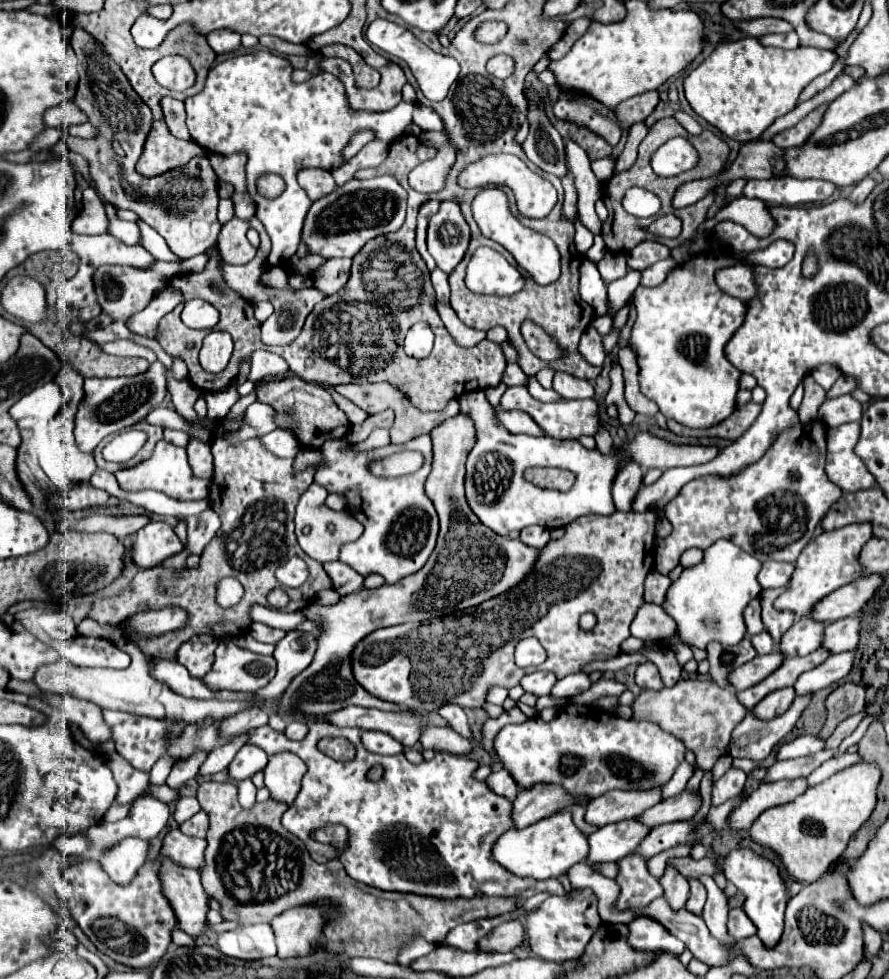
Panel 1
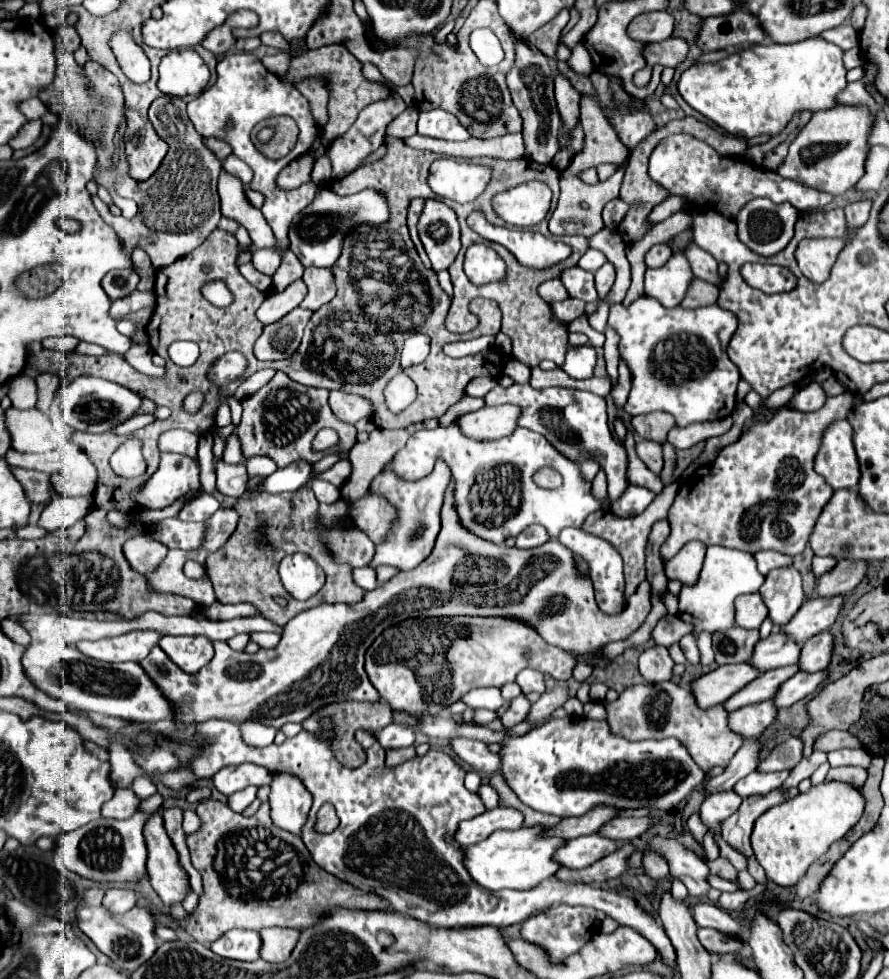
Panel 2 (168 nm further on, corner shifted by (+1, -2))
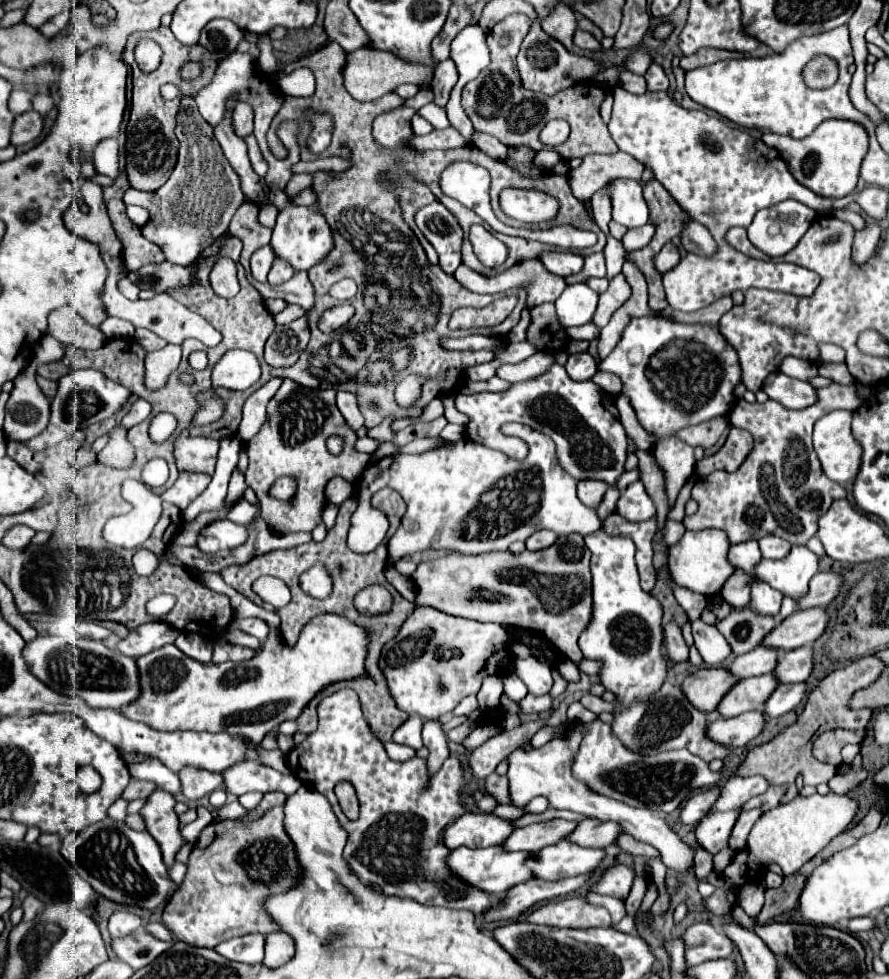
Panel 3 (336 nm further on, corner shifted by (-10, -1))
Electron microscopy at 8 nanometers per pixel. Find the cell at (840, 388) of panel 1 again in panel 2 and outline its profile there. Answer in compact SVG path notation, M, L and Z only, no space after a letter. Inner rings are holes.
M812 381L810 385L806 385L794 393L790 405L792 405L792 409L798 409L798 411L818 411L824 407L826 399L828 397L826 397L822 385Z

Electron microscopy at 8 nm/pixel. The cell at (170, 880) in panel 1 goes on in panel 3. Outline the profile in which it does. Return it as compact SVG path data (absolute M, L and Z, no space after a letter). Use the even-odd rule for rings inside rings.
M157 788L145 800L145 806L139 810L139 814L145 820L147 832L157 840L167 866L173 864L175 854L185 844L179 832L179 820L177 814L173 812L173 806L175 806L175 798L169 792Z

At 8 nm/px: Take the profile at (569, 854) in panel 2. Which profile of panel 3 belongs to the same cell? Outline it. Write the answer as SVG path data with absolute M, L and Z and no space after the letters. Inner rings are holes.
M561 840L559 844L539 850L525 864L535 878L553 882L569 876L589 874L601 864L603 858L605 852L599 848L579 848L577 844L567 844L567 840Z

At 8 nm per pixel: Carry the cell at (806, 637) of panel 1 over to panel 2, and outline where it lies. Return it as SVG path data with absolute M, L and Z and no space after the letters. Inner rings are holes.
M774 629L768 639L762 639L756 643L754 655L750 657L748 663L760 669L762 673L784 665L796 665L800 659L800 649L802 649L800 643L796 643L786 633Z

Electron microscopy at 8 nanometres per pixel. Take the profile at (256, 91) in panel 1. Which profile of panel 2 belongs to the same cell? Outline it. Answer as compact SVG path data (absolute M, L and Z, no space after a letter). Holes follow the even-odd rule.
M236 53L236 55L226 55L218 67L218 79L210 89L204 89L196 99L192 99L188 103L188 117L194 125L194 129L204 137L216 137L224 143L230 145L232 153L242 159L246 165L250 165L250 169L254 171L254 179L250 183L250 187L254 191L260 191L264 195L264 205L262 205L262 213L268 221L268 225L274 231L276 237L276 245L274 247L266 247L266 249L256 249L252 255L252 263L258 271L266 273L266 275L274 275L274 271L280 267L282 263L282 253L288 247L288 229L292 219L310 203L315 197L318 186L314 182L308 182L303 187L288 190L280 189L276 185L276 177L278 173L290 165L294 159L298 159L300 155L308 153L314 147L314 141L318 137L318 125L312 117L310 111L310 103L304 99L304 95L300 95L296 91L296 87L292 87L290 83L286 83L284 79L280 79L278 75L270 73L264 63L254 55L254 53ZM280 115L288 115L292 119L296 119L300 135L298 135L298 143L296 147L282 159L268 159L264 157L252 143L250 139L250 131L256 123L270 119L270 117L280 117Z

